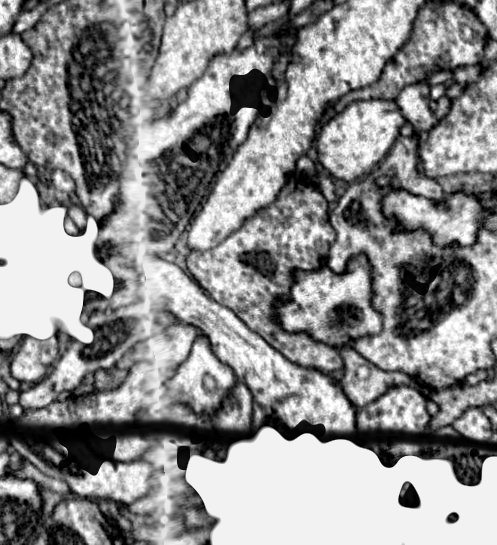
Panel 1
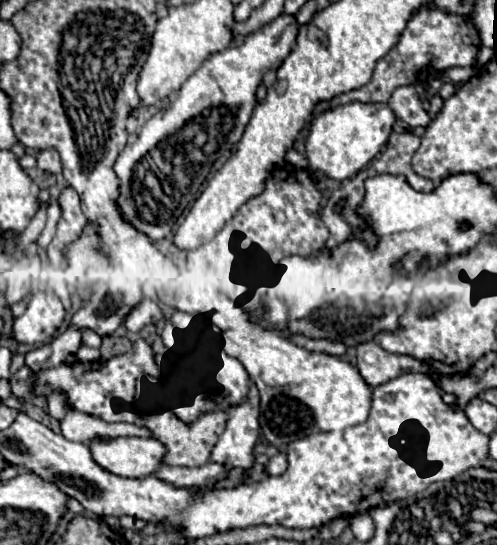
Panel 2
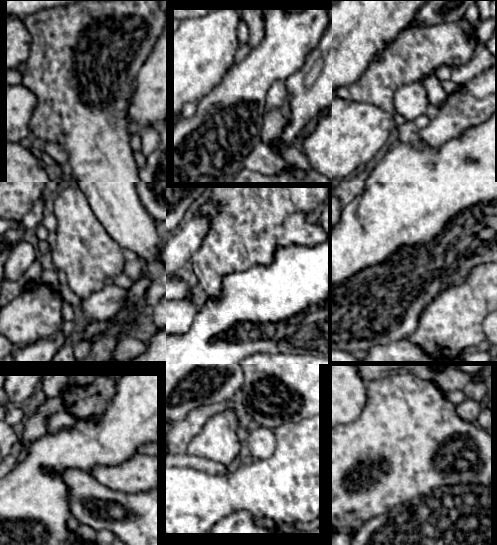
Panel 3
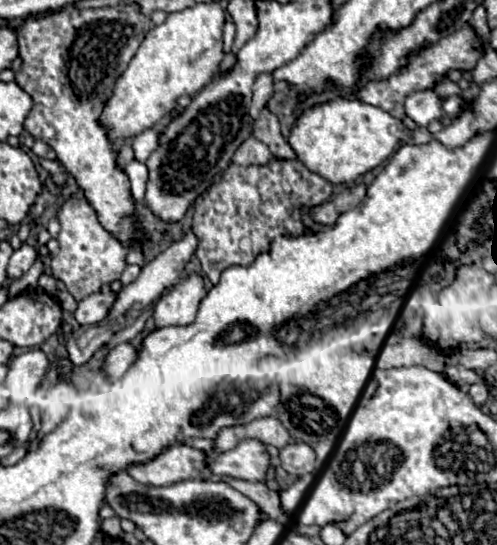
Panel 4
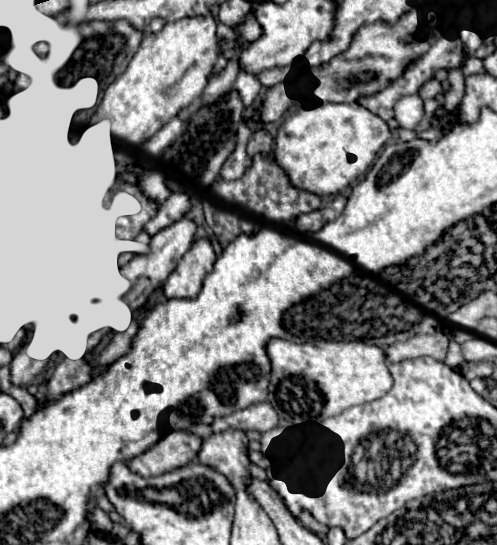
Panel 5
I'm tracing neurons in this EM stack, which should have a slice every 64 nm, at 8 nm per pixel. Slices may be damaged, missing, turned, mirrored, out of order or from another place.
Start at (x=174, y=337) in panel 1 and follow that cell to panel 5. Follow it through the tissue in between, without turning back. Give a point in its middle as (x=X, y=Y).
(x=187, y=280)

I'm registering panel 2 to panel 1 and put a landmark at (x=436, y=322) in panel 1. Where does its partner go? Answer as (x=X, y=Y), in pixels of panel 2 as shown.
(x=444, y=313)

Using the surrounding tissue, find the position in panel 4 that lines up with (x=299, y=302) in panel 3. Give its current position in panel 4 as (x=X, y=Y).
(x=305, y=301)

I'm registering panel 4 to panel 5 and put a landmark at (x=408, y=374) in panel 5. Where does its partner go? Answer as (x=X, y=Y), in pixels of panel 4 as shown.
(x=402, y=380)

